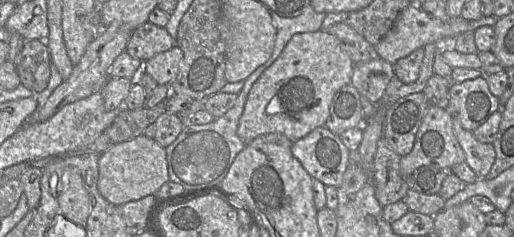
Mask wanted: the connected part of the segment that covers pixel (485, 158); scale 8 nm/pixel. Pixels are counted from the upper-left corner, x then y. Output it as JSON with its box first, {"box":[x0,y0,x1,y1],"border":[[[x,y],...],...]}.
{"box":[453,115,496,178],"border":[[[453,115],[453,128],[457,140],[465,153],[465,162],[477,178],[485,178],[495,161],[496,153],[492,143],[481,143],[471,131],[464,129]]]}

